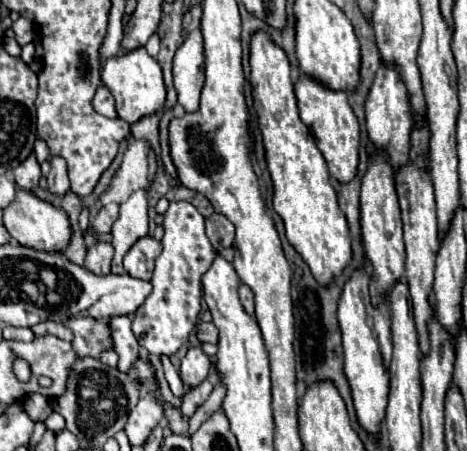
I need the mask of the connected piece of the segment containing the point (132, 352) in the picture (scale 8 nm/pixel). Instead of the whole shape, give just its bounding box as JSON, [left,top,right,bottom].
[108,316,140,372]

